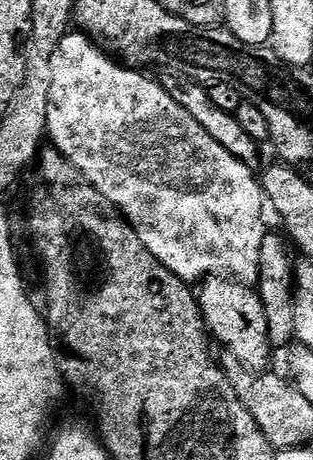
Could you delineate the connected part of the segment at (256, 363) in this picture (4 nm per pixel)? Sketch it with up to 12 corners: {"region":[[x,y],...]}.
{"region":[[222,276],[197,290],[208,335],[263,372],[273,347],[250,285]]}

